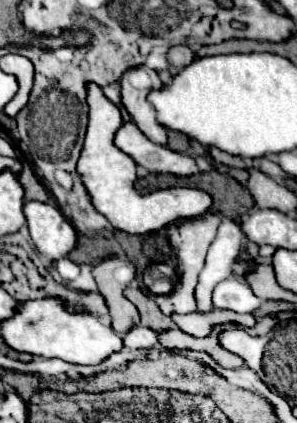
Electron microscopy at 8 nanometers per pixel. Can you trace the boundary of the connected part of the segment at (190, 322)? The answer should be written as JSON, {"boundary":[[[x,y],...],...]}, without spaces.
{"boundary":[[[209,310],[209,312],[191,312],[191,314],[171,314],[173,322],[191,336],[207,336],[215,324],[239,324],[239,326],[255,326],[253,314],[237,314],[231,310]]]}

